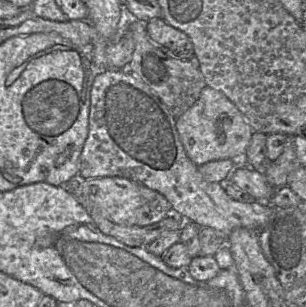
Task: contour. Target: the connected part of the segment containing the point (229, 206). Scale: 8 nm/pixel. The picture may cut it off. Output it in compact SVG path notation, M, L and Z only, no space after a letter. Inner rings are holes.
M106 70L98 73L91 87L88 135L80 159L79 174L85 179L107 176L128 178L161 193L170 203L172 213L199 226L213 228L225 237L236 228L259 232L268 222L274 207L269 203L245 203L234 200L220 182L209 182L187 156L176 127L176 117L162 100L129 70Z

